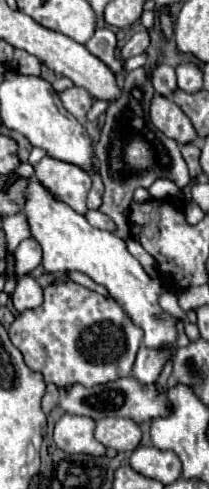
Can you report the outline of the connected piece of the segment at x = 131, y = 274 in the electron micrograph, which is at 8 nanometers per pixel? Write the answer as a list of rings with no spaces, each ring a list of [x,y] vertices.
[[[35,178],[29,180],[25,188],[23,198],[23,216],[27,218],[29,230],[33,238],[43,248],[43,268],[51,274],[55,272],[69,272],[69,270],[81,270],[87,276],[91,276],[97,284],[103,284],[111,298],[131,316],[131,320],[143,328],[145,336],[143,342],[147,348],[161,348],[169,342],[177,340],[175,330],[175,318],[161,310],[157,298],[165,290],[159,278],[149,278],[143,266],[127,252],[125,242],[107,232],[93,228],[83,214],[77,214],[71,206],[57,200],[43,184],[39,184]]]

